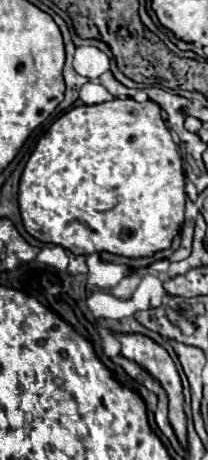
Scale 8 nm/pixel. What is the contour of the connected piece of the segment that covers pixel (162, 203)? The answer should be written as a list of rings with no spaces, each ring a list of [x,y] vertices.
[[[113,99],[107,103],[99,105],[81,105],[73,107],[67,113],[63,113],[51,127],[49,131],[39,139],[35,151],[31,153],[25,171],[21,175],[21,185],[19,185],[19,207],[21,207],[21,217],[25,231],[35,237],[41,243],[53,243],[61,245],[63,249],[71,251],[73,255],[91,255],[91,253],[113,253],[113,255],[123,255],[131,259],[139,257],[153,257],[157,251],[165,251],[171,247],[171,241],[175,235],[181,231],[185,223],[185,173],[183,173],[183,161],[179,155],[179,147],[171,137],[171,131],[165,127],[161,109],[153,101],[147,103],[137,103],[135,99]]]

